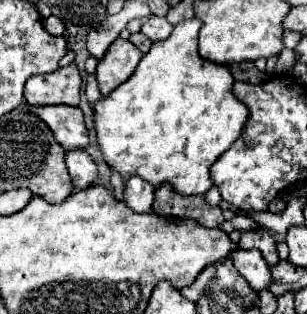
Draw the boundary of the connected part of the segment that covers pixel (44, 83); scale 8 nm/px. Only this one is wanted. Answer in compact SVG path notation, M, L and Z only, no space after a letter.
M68 65L48 75L34 75L26 81L24 99L32 107L46 105L72 105L80 103L80 73L76 65Z

